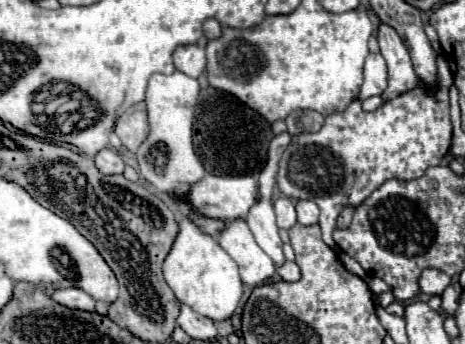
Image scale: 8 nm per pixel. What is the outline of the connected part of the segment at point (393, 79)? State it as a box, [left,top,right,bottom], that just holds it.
[378,25,418,101]

